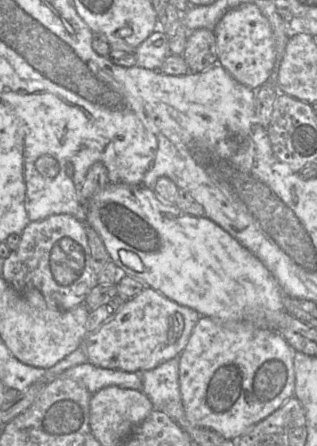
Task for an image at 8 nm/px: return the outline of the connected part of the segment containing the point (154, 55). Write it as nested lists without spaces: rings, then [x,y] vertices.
[[[157,29],[135,49],[134,54],[137,67],[159,70],[170,55],[168,35]]]

